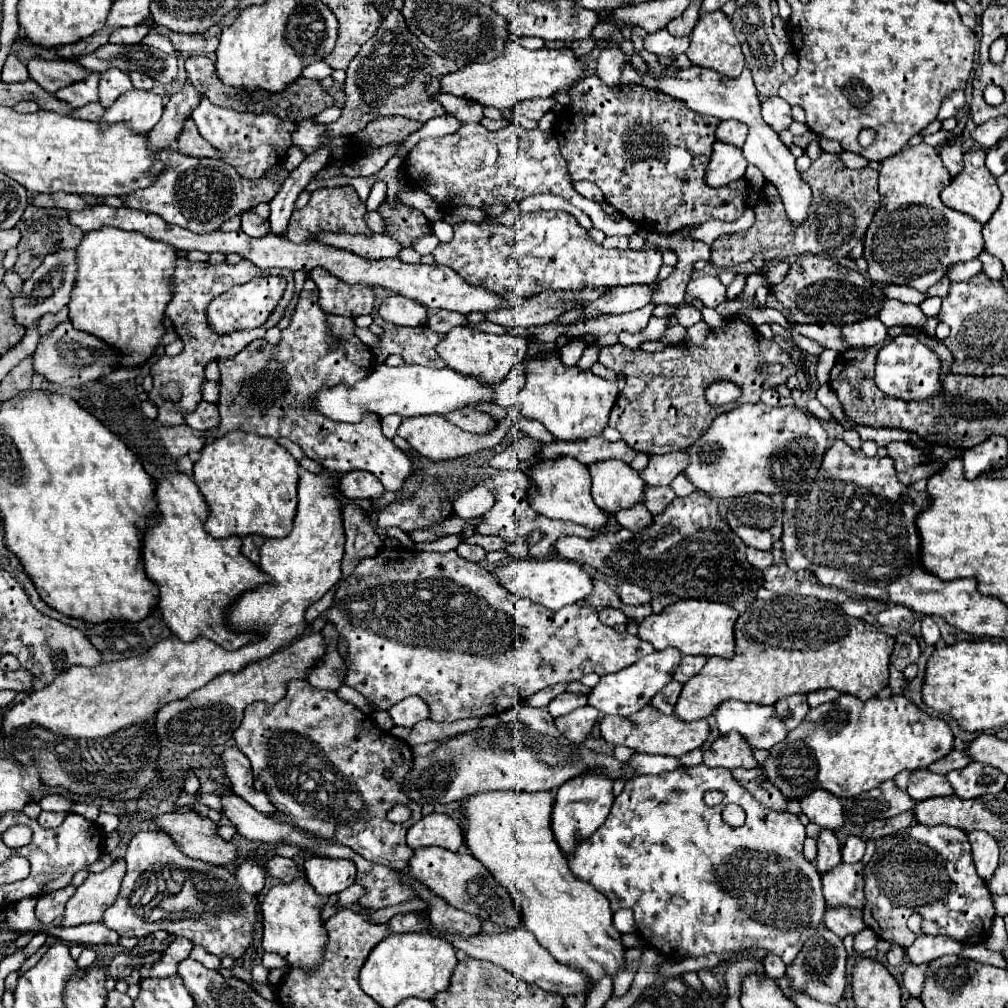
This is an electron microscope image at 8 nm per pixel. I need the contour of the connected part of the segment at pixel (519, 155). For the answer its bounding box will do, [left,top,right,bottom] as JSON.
[403,122,639,236]

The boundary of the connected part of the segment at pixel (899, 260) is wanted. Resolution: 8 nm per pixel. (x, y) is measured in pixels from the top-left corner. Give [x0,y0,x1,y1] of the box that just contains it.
[863,144,983,292]

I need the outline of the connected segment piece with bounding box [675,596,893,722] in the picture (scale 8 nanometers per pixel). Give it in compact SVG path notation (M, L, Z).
M773 596L769 600L755 600L735 622L735 656L731 660L709 658L701 672L683 686L675 704L675 716L691 722L709 718L713 710L727 698L773 706L785 696L809 694L823 688L835 688L861 700L869 700L887 686L891 652L891 636L861 618L847 616L839 604L803 596Z

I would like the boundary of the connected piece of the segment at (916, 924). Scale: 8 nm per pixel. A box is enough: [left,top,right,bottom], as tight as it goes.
[907,913,965,964]

